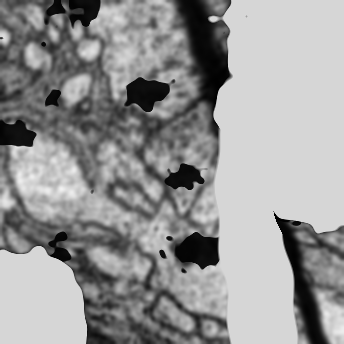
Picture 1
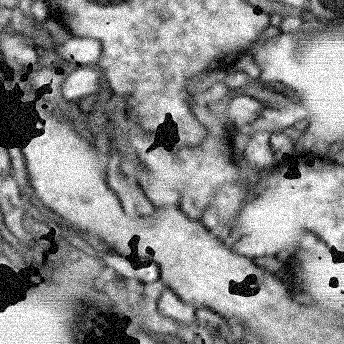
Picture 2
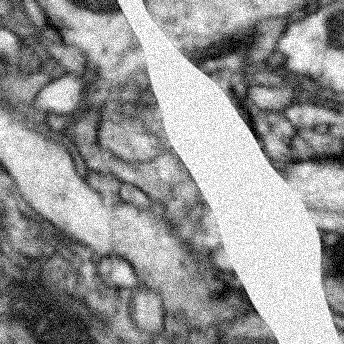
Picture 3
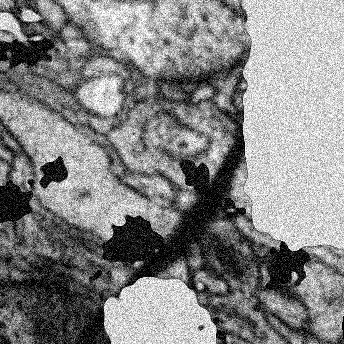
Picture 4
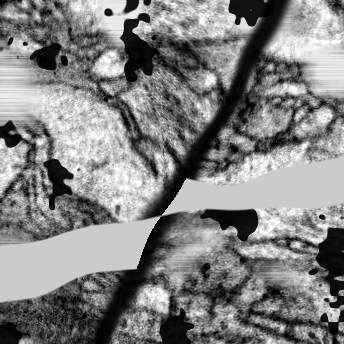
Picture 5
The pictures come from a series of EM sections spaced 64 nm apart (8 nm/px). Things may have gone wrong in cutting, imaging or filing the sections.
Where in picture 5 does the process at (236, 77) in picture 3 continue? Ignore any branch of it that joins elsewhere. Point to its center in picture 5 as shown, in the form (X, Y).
(299, 28)

